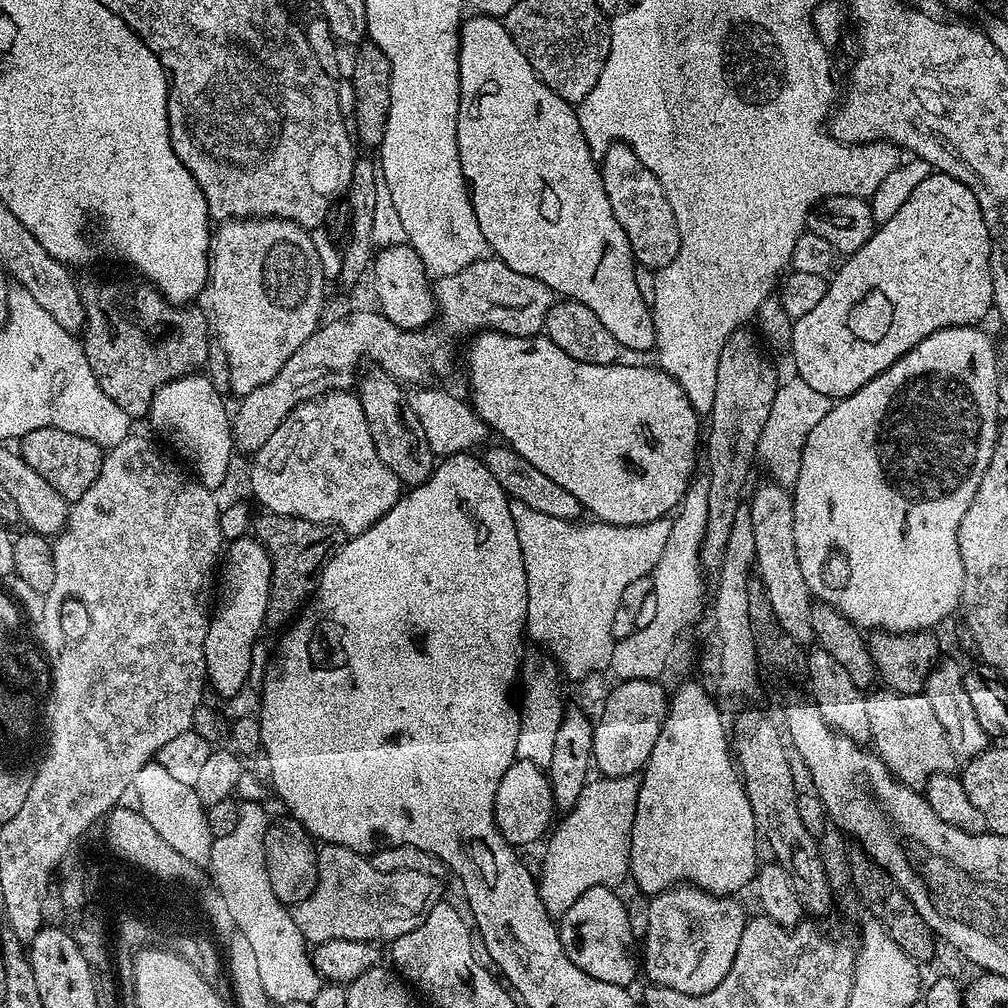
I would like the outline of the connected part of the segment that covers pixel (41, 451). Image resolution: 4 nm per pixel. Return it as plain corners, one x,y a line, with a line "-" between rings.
43,428
42,430
30,430
26,435
19,437
18,451
20,457
26,462
26,466
38,470
58,494
69,502
75,502
94,486
94,478
102,470
105,449
100,445
90,442
90,438
82,438
78,434
70,434
70,430
58,430
57,428

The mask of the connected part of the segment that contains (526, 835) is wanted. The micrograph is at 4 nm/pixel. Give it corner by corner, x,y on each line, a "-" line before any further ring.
517,758
510,766
510,770
502,774
502,782
498,782
494,810
498,830
508,844
513,846
532,844
540,835
543,837
553,827
552,812
557,811
545,769
539,768
534,762

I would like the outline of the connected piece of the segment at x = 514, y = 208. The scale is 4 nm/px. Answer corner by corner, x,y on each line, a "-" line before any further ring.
472,14
472,17
469,20
467,17
460,26
460,105
457,116
457,144
462,174
468,183
474,212
495,259
506,262
506,266
510,266
510,270
518,270
518,274
526,274
530,278
538,278
538,282
546,282
546,286
550,286
550,290
556,293
557,297
576,300
582,306
594,310
594,314
602,318
602,326
606,326
606,330
614,334
621,349
628,351
629,348
632,352
651,353
656,347
652,310
646,299
645,289
644,292
640,289
640,280
636,277
638,265
632,257
632,247
626,238
626,230
618,226
618,218
614,218
614,210
610,210
610,198
602,182
598,160
593,156
582,134
582,126
576,117
576,108
558,98
558,94
554,94
550,86
546,86
536,77
536,71
530,66
530,62
526,62
526,54
518,50
514,38
510,38
508,29
494,16

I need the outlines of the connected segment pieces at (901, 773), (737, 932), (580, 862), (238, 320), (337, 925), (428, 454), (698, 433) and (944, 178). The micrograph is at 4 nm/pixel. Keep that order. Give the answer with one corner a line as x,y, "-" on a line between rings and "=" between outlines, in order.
887,690
876,691
869,691
866,696
870,744
893,776
902,784
924,786
931,776
943,772
955,773
958,757
952,751
946,730
942,730
942,722
938,722
926,697
923,694
915,696
=
687,882
675,887
668,888
665,892
657,892
648,901
648,929
642,937
644,944
644,952
642,948
642,972
649,976
649,981
658,986
666,986
670,990
678,990
682,994
706,994
710,990
714,990
714,986
718,986
718,982
722,982
722,978
726,978
726,974
730,974
730,966
734,966
734,954
738,954
738,942
742,942
742,930
746,923
746,915
744,916
744,908
739,904
739,899
732,896
715,896
712,892
705,892
703,888
697,888
=
600,776
589,779
582,794
578,794
576,805
567,811
565,816
568,817
551,829
547,837
548,853
544,856
544,869
538,872
538,883
542,902
553,917
563,916
566,909
574,906
574,902
578,902
582,894
586,894
586,890
594,886
615,885
615,880
620,880
623,876
625,879
629,875
630,842
636,813
636,795
639,789
636,776
=
277,216
233,218
223,221
217,228
220,229
217,232
215,229
214,235
210,240
210,259
208,261
210,292
212,288
210,324
214,329
215,339
226,350
227,361
230,364
231,395
236,395
236,398
242,398
246,394
250,394
250,390
258,390
258,386
266,386
266,382
270,382
270,378
274,378
274,374
278,374
278,370
282,370
282,366
286,366
286,358
290,358
290,354
294,354
294,350
298,350
298,346
302,346
302,342
306,342
306,338
310,338
310,334
316,332
322,320
321,317
317,316
316,308
323,312
326,308
326,300
324,299
324,283
326,283
326,277
322,266
318,262
318,250
312,241
312,232
302,227
301,224
295,224
293,220
279,220
=
337,844
319,845
316,861
318,862
318,882
314,886
314,890
310,894
310,898
306,898
301,904
295,905
291,909
294,922
300,928
300,933
304,935
305,941
311,942
313,945
325,944
331,940
366,940
369,942
391,942
402,938
402,934
410,934
410,930
414,930
414,926
418,926
426,918
426,914
430,914
430,910
434,910
436,904
441,903
442,896
440,896
441,881
437,877
430,874
418,874
418,870
402,870
394,874
386,874
382,870
374,870
371,859
367,855
350,850
346,846
338,846
=
375,366
366,368
358,376
358,395
362,414
366,414
366,426
370,426
370,438
374,438
374,450
378,450
378,458
382,458
385,469
391,475
393,472
404,486
426,482
434,467
434,457
430,442
426,442
426,430
422,430
418,414
414,414
411,403
406,399
405,389
399,380
386,374
386,370
=
481,330
471,337
472,345
468,348
468,388
472,391
470,403
476,412
488,425
493,433
501,436
503,443
526,458
530,466
542,470
546,478
558,482
562,490
570,490
574,498
580,503
585,513
593,512
595,519
602,524
617,524
618,526
634,526
655,520
665,519
673,510
679,509
680,500
686,494
688,487
694,482
692,471
696,468
696,447
702,444
702,420
690,406
690,398
678,386
678,382
670,374
666,374
658,366
647,368
644,364
591,364
578,362
566,354
566,350
558,350
554,342
547,336
508,336
504,332
=
933,171
928,175
932,176
918,181
913,186
912,193
897,206
896,213
885,224
883,221
877,227
876,231
872,233
872,237
866,242
866,246
862,246
862,250
858,250
852,256
847,257
841,268
839,265
835,269
834,275
828,280
826,294
822,294
822,302
818,302
818,306
814,306
814,310
802,314
802,318
798,318
792,325
790,353
792,352
792,360
796,363
795,375
802,382
806,382
806,386
818,390
818,394
826,394
828,399
833,402
841,400
844,396
854,394
854,390
862,390
862,386
866,386
866,382
878,378
878,374
882,374
887,368
894,366
894,362
898,362
898,358
902,358
907,352
914,350
914,346
918,346
927,336
943,328
963,328
979,325
981,323
980,319
987,312
991,313
993,311
992,295
994,294
994,286
992,285
992,271
990,270
992,239
986,230
986,218
978,206
978,198
974,198
972,191
962,182
958,182
958,178
950,178
944,172
938,171

